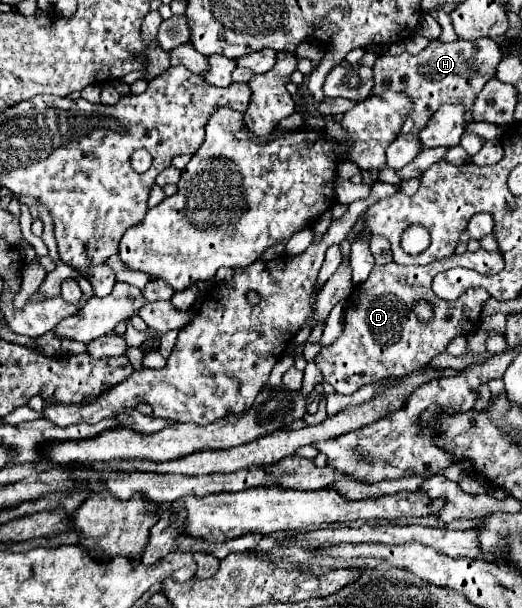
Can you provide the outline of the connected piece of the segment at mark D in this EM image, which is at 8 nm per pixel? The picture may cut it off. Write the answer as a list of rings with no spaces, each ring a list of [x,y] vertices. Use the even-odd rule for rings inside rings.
[[[481,249],[477,253],[451,255],[429,265],[389,263],[383,267],[373,267],[369,279],[355,285],[345,301],[345,327],[341,337],[333,345],[323,347],[315,357],[315,365],[323,373],[323,381],[329,383],[337,393],[349,395],[355,393],[359,387],[375,383],[383,377],[405,377],[425,367],[435,355],[443,353],[445,345],[455,335],[469,335],[477,331],[481,305],[490,298],[485,289],[469,289],[457,301],[439,299],[431,289],[433,277],[453,267],[467,267],[483,275],[495,275],[503,269],[503,257],[501,253],[489,253]],[[417,299],[427,299],[433,305],[433,321],[419,323],[415,319],[411,307]]]

